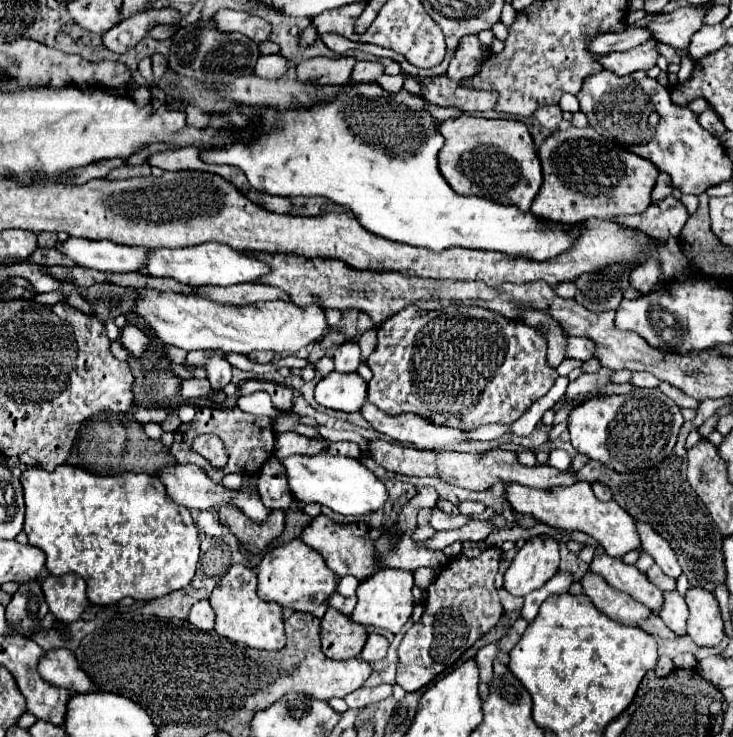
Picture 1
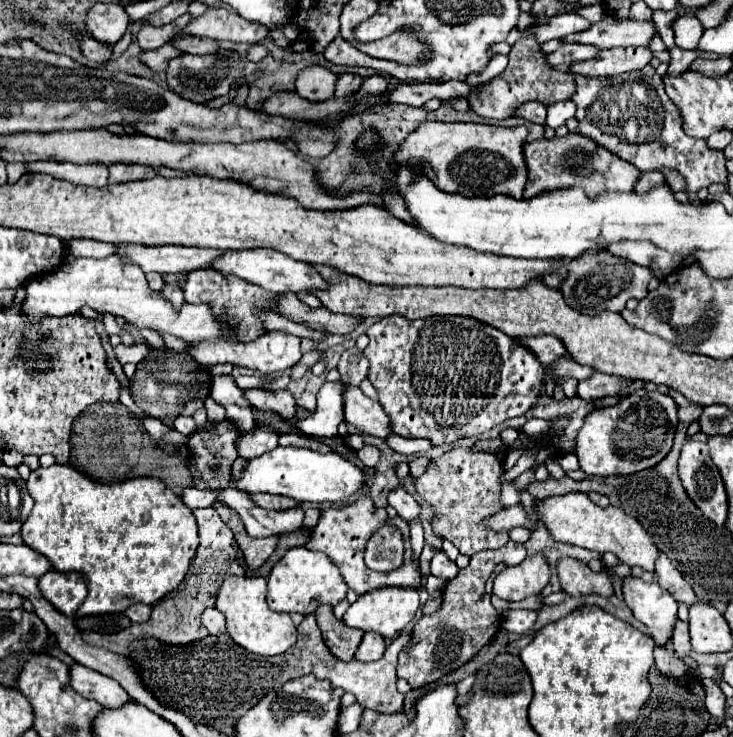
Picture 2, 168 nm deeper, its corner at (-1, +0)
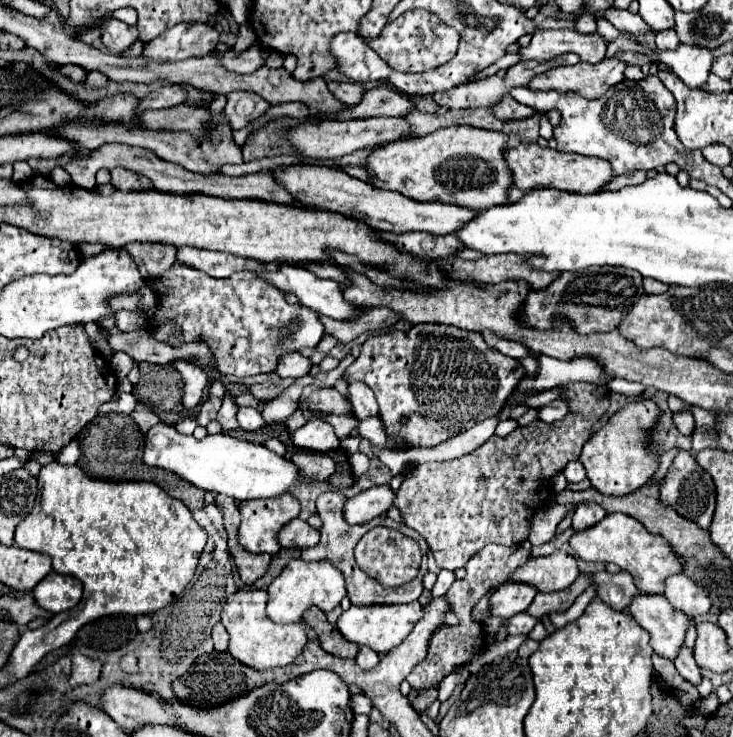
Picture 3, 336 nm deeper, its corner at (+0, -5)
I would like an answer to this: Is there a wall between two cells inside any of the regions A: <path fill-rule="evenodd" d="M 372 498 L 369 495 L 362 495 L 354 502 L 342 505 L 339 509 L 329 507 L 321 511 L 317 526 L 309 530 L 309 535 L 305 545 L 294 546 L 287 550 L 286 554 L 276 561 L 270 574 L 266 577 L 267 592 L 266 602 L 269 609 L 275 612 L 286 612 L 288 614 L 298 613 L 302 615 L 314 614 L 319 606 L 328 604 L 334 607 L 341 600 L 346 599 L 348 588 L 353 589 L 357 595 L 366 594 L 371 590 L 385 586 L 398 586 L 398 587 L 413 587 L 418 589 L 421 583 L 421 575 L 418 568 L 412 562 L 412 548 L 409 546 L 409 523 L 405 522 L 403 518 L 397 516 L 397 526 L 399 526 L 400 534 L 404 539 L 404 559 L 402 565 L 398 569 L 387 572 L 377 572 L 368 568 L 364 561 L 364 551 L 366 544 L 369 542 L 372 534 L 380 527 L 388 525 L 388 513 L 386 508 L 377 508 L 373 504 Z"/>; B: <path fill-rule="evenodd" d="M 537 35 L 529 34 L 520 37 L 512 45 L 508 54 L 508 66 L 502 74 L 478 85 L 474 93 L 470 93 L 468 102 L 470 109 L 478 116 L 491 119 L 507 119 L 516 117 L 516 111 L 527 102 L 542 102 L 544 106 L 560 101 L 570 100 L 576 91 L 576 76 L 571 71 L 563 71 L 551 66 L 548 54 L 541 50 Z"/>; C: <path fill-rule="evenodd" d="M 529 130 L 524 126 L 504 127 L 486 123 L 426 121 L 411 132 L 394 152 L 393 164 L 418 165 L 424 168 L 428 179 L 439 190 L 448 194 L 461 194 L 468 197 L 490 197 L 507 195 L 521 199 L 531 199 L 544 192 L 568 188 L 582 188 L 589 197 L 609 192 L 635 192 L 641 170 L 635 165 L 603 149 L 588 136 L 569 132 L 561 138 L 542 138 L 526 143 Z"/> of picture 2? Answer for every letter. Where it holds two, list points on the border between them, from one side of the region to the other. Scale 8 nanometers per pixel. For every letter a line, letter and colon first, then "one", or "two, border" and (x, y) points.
A: two, border (303, 545), (311, 550), (320, 551), (325, 555), (338, 569), (348, 587)
B: one
C: two, border (525, 142), (523, 154), (527, 178), (522, 192), (523, 198)

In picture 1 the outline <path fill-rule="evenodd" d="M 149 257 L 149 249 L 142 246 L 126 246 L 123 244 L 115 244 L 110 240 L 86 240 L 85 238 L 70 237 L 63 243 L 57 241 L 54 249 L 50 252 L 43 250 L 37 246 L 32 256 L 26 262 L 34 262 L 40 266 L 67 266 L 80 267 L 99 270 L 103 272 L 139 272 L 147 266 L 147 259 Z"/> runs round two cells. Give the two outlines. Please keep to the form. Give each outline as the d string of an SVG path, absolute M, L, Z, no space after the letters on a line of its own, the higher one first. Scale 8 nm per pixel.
M70 237L63 243L57 241L55 250L76 262L80 267L103 272L139 272L147 266L149 249L142 246L126 246L115 244L110 240L86 240L85 238Z
M37 246L34 250L32 256L26 260L26 262L34 262L35 264L40 264L40 266L51 267L51 266L67 266L74 267L76 262L70 260L70 258L62 255L60 252L54 249L50 249L50 252L43 250Z

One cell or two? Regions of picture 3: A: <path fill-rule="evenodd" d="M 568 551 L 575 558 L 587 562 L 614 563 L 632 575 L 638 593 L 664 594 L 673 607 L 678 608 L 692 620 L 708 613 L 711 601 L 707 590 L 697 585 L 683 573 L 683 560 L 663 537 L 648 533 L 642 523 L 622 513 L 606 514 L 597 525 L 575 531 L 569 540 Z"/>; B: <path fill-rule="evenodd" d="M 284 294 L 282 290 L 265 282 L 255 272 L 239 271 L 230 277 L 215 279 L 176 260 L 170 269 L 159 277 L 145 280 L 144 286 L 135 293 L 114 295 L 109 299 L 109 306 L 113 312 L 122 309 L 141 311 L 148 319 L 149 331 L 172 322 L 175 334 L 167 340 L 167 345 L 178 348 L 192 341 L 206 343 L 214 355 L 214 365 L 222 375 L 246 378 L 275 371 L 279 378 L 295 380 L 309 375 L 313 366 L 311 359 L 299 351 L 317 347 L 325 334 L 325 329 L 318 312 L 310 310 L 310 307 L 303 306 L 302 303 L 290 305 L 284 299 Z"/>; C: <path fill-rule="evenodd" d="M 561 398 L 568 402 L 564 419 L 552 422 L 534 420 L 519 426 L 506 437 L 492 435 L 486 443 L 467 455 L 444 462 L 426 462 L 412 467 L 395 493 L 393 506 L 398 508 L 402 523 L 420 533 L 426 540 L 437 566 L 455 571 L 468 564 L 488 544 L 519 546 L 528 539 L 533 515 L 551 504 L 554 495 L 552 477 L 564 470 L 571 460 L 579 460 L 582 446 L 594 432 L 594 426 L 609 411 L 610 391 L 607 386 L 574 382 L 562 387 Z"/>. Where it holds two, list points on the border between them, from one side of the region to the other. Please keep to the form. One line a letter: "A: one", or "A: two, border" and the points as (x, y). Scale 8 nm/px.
A: two, border (682, 572), (671, 574), (665, 579), (664, 593)
B: two, border (298, 352), (285, 353), (278, 360), (274, 368), (275, 370)
C: one

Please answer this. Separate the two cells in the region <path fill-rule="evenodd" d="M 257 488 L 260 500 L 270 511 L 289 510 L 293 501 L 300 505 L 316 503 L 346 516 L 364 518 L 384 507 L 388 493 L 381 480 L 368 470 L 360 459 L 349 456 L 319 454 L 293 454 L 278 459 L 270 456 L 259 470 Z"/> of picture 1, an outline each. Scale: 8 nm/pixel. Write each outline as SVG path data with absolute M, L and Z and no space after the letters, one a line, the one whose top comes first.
M293 454L281 458L281 467L287 478L287 489L300 505L316 503L346 516L364 518L384 507L388 493L381 480L368 470L360 459L349 456L319 454Z
M270 456L259 470L257 488L260 500L270 511L286 511L293 504L294 499L287 489L287 478L281 467L281 459L276 456Z

